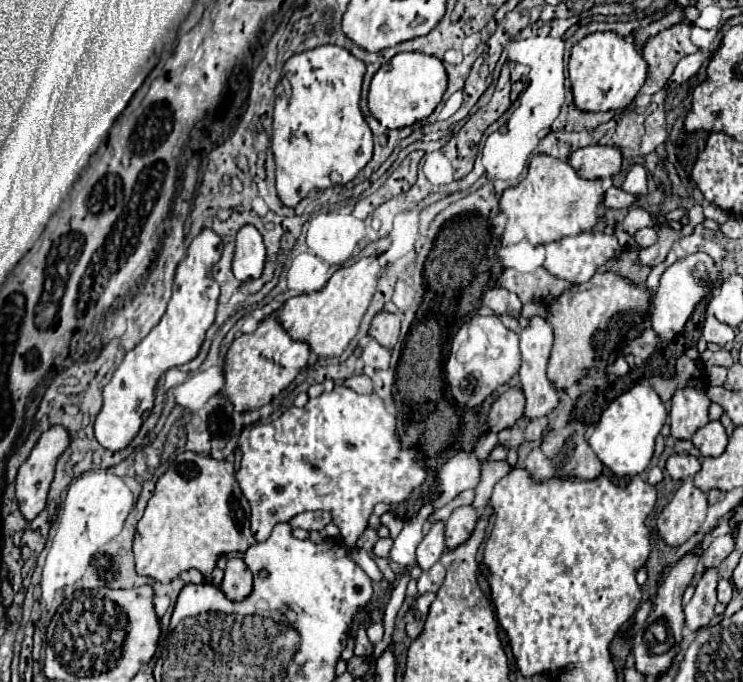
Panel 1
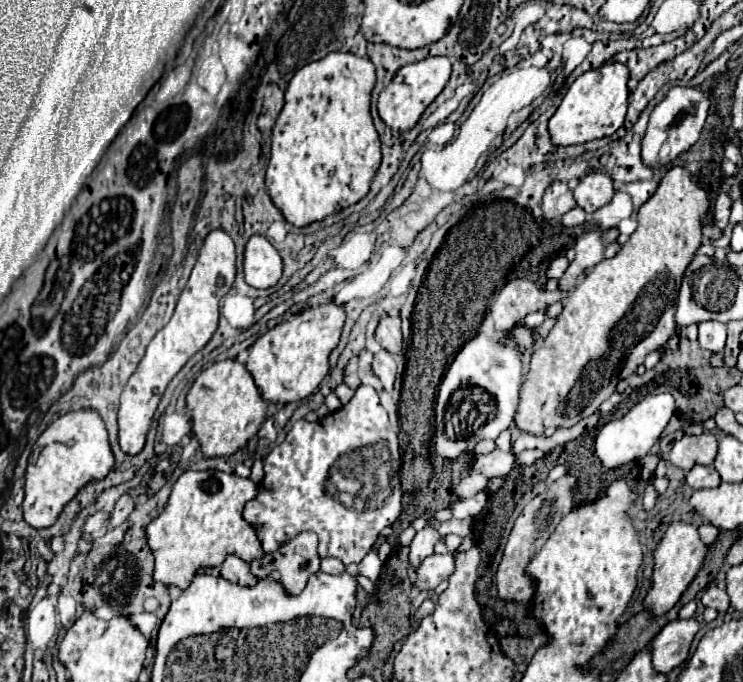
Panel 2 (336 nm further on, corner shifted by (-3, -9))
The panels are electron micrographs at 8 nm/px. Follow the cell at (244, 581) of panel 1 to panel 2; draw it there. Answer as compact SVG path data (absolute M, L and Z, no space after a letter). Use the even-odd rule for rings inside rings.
M228 556L220 568L220 576L232 584L240 586L254 586L258 578L250 572L250 564L240 560L238 556Z

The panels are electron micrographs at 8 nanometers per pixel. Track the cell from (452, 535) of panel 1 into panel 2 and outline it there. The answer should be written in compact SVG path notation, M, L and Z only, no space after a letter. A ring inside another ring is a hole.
M452 552L428 556L416 570L418 590L434 590L442 580L450 578L450 574L454 572L454 562L456 562L456 556Z

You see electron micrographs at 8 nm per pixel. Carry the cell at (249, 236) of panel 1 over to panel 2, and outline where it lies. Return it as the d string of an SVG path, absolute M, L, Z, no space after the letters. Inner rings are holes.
M252 236L244 252L244 278L254 288L270 288L282 276L282 260L264 236Z

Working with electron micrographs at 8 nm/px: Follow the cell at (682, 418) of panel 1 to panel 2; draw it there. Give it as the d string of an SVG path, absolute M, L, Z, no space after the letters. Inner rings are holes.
M702 432L700 436L682 436L674 442L672 452L666 454L666 460L688 472L694 464L712 464L716 448L716 438L710 432Z

